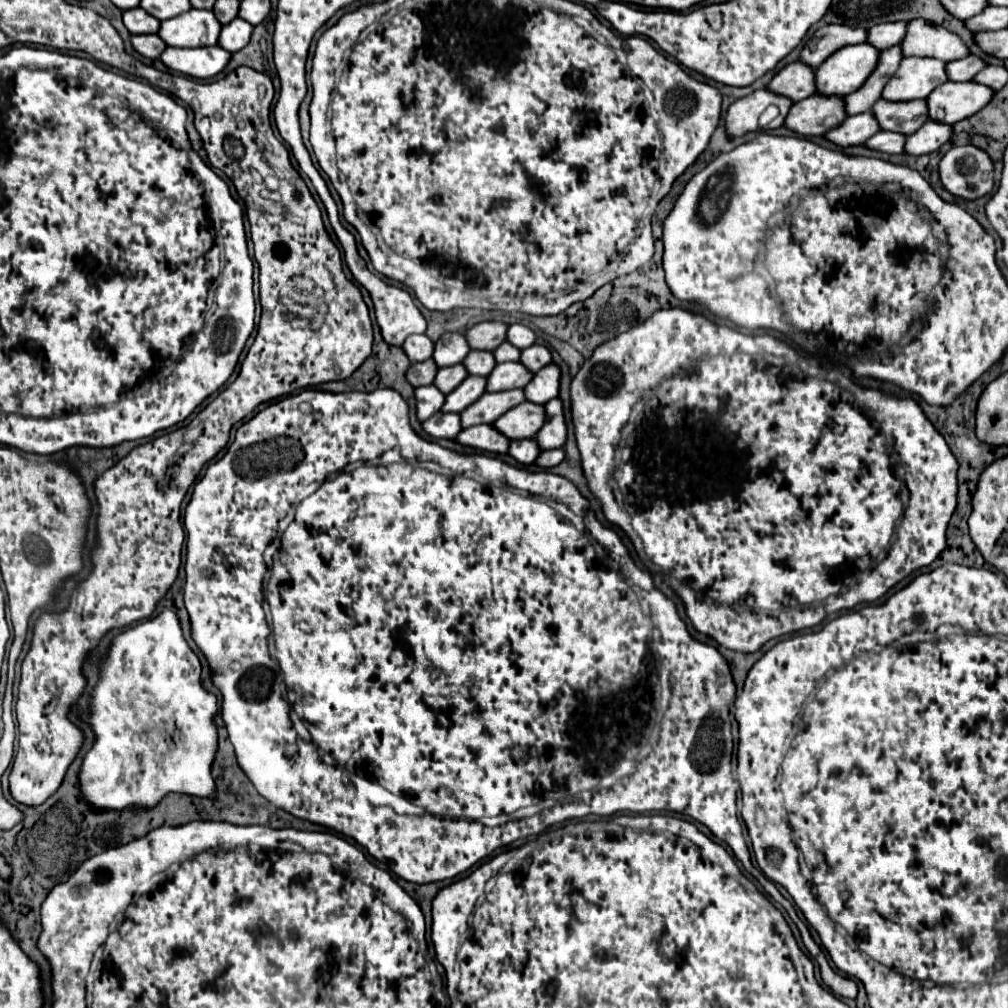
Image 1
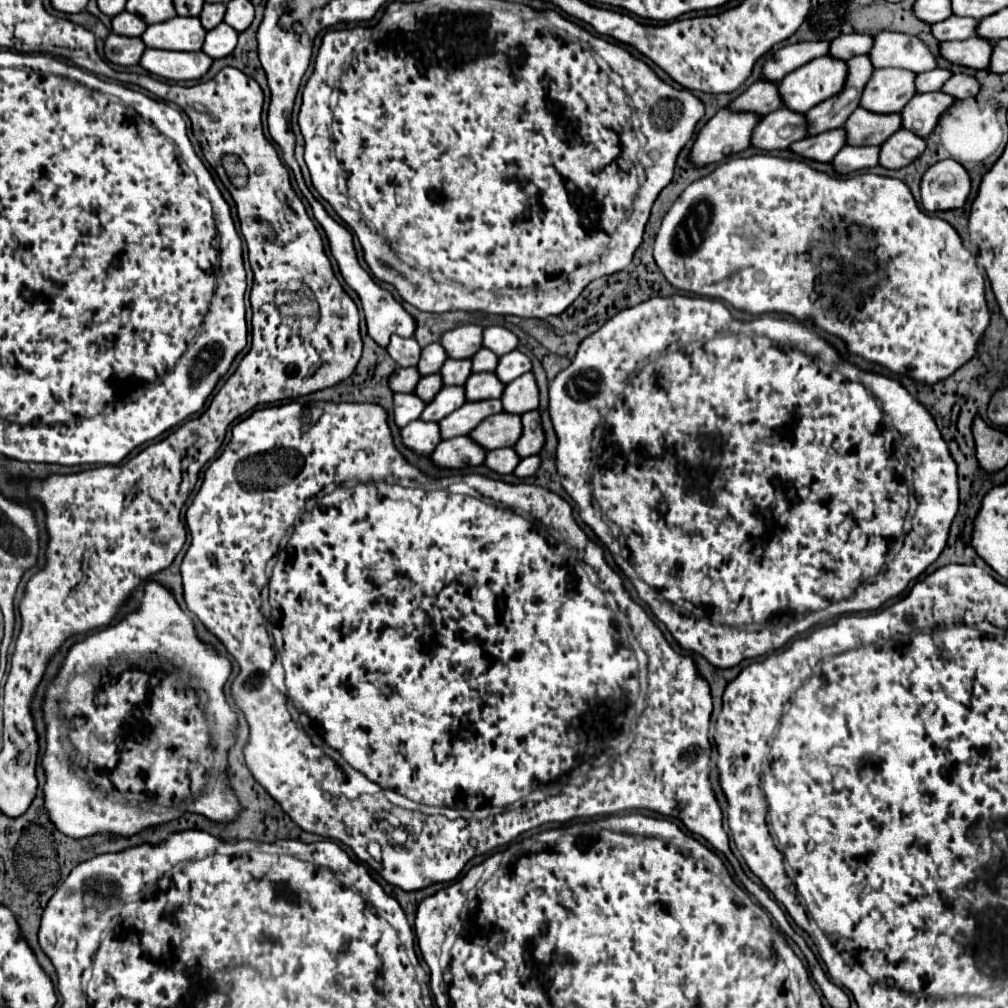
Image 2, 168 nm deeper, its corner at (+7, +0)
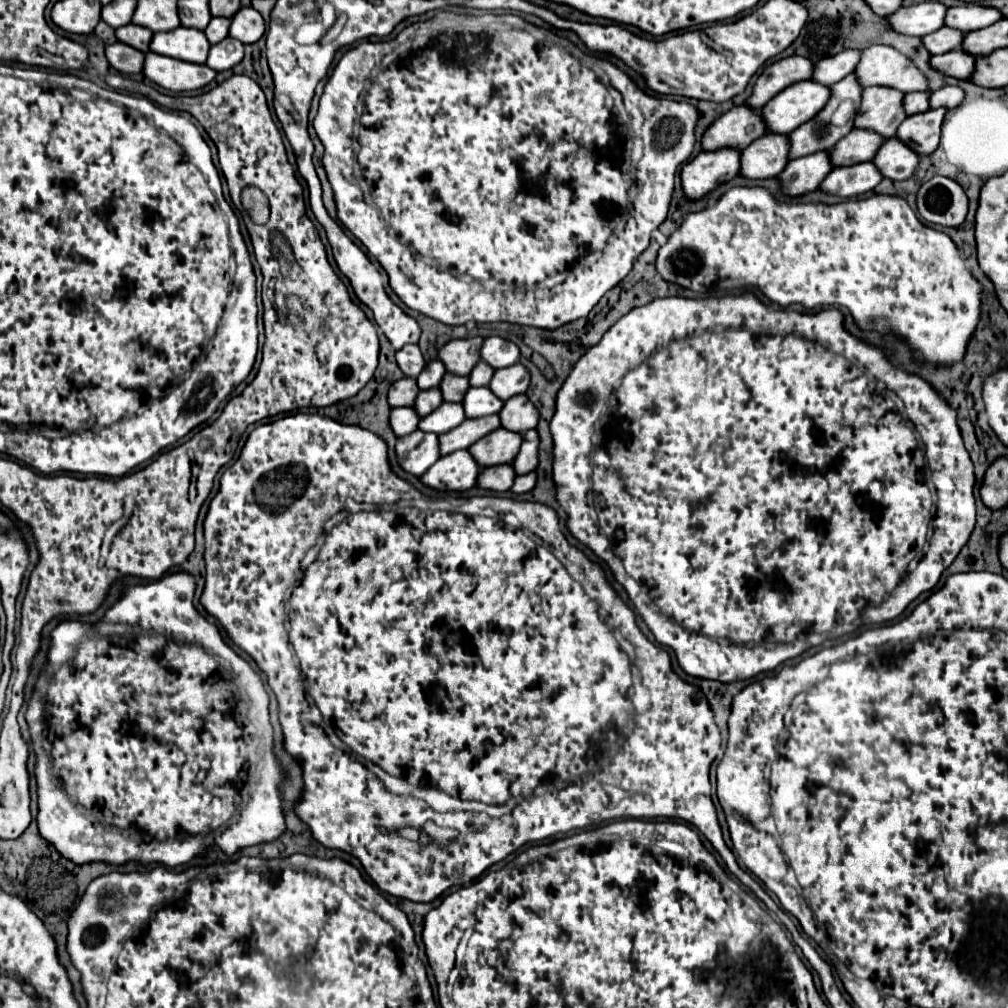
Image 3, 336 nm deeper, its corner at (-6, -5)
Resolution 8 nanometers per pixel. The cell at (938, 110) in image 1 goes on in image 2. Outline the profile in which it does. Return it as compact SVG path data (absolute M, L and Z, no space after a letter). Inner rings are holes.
M942 91L918 93L902 109L902 127L914 131L920 137L928 137L936 127L940 115L950 109L954 101L956 99L952 95L944 95Z

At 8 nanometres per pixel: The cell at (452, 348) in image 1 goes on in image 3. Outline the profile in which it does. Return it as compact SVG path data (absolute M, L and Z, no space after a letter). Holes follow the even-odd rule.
M439 360L429 362L429 364L423 368L423 372L419 374L419 378L417 378L419 390L437 388L437 386L439 386L439 380L443 378L443 374L445 374L445 368L443 368L443 364L441 364Z

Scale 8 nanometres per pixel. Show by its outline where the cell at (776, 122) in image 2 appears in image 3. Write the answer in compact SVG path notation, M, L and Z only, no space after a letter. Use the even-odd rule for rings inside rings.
M765 134L759 140L751 142L741 152L739 176L749 180L765 180L783 172L789 158L789 140L787 136Z

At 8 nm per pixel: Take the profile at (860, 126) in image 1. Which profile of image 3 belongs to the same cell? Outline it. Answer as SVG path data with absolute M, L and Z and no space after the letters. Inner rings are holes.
M815 152L803 158L791 160L777 178L781 184L781 192L789 198L797 198L817 190L821 180L829 172L831 172L829 152Z

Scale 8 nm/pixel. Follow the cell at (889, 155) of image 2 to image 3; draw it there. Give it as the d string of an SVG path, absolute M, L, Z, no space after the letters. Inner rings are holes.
M891 138L881 144L877 154L873 156L873 164L875 168L879 168L883 178L907 180L913 176L919 164L919 156L915 156L915 152L907 148L901 140Z

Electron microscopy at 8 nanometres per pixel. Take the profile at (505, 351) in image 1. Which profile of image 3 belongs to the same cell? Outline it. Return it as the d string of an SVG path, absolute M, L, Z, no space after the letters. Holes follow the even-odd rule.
M479 362L473 370L471 370L471 374L469 374L469 384L471 386L487 386L489 384L489 380L491 380L491 376L493 376L493 368L489 368L489 364L483 364L483 362Z

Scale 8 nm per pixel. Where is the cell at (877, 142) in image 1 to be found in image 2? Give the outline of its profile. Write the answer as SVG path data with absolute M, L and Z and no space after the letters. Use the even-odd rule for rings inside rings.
M846 145L836 157L834 157L834 169L840 175L852 173L852 171L860 171L860 169L868 169L878 165L878 155L880 155L880 147L878 145L870 145L870 147L850 147Z

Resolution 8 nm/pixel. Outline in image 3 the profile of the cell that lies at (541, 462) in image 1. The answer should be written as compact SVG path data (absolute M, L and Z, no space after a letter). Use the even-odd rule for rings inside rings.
M529 472L529 474L523 474L523 476L517 476L517 478L515 478L515 484L513 484L511 490L513 490L515 494L529 492L529 490L535 486L535 480L537 480L535 472Z

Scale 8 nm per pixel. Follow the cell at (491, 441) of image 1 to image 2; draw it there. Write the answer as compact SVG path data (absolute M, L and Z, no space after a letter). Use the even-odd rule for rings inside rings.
M468 435L458 439L446 439L442 441L434 453L432 459L438 467L448 469L462 469L466 465L480 465L486 459L486 449L478 443L474 443Z

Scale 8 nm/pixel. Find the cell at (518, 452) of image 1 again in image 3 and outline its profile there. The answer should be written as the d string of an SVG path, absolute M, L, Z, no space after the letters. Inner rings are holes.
M509 464L483 468L477 478L477 486L481 490L493 490L493 492L507 492L513 486L515 472Z

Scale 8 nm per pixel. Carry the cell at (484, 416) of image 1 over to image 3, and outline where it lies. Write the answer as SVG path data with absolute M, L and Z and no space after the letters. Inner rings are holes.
M485 416L485 418L473 418L463 420L453 432L445 432L439 436L439 452L441 456L447 456L455 450L465 450L471 444L475 444L479 438L487 436L489 432L499 428L499 416Z

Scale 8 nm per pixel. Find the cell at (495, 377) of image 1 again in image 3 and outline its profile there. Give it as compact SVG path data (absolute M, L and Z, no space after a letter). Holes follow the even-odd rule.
M469 388L463 400L465 418L483 418L497 414L503 408L503 402L489 388Z

